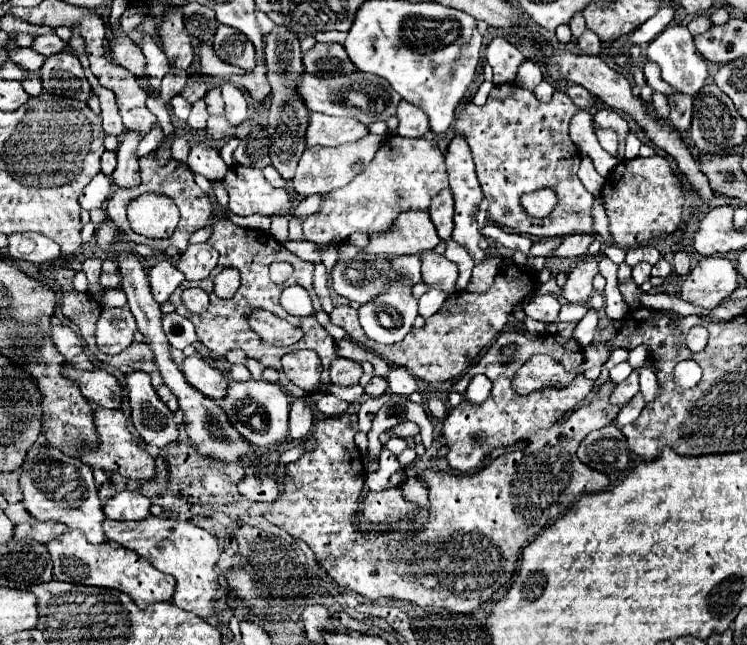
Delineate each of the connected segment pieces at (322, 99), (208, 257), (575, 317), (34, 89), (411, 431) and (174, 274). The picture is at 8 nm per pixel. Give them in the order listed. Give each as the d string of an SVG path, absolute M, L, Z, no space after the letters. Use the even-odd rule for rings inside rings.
M360 71L346 75L346 77L332 77L332 79L320 79L316 75L306 73L302 81L298 83L298 93L306 101L306 105L310 105L310 111L318 111L326 115L340 115L340 117L354 117L362 121L364 125L394 117L400 105L398 93L390 89L386 79L372 75L372 73L360 73Z
M208 243L188 245L180 261L176 263L176 267L186 275L188 281L206 279L216 265L218 265L218 251L212 249Z
M564 303L562 309L560 309L560 315L558 315L558 321L580 321L582 315L586 315L588 311L588 305L576 305L576 303Z
M32 73L30 77L26 77L24 81L22 81L22 85L24 85L24 89L32 95L32 97L36 97L36 95L40 95L44 89L42 89L42 83L40 83L40 77L38 77L38 73Z
M410 421L398 423L396 427L392 427L392 429L390 429L390 433L392 433L392 435L398 435L398 437L402 437L402 439L414 437L418 431L420 431L420 429L418 429L418 425L414 425L414 423L410 423Z
M164 259L160 263L156 263L150 269L150 285L152 285L152 293L154 299L158 303L168 301L168 297L176 291L176 287L184 281L184 275L174 267L174 263L170 259Z

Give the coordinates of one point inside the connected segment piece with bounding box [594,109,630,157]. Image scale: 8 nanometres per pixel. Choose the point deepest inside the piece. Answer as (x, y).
(605, 118)

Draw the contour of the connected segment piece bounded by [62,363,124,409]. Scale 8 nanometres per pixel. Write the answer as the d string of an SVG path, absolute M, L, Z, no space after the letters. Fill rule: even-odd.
M68 363L62 367L62 375L66 375L70 381L78 383L82 395L88 401L94 401L98 407L106 407L106 409L120 407L120 401L124 397L124 389L114 375L110 375L102 369L80 371L80 369L70 367Z

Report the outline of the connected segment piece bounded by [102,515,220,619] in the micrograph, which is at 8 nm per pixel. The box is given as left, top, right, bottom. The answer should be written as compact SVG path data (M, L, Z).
M148 515L146 519L138 523L126 523L126 521L112 521L104 519L102 523L104 533L108 539L120 543L122 547L128 547L148 559L158 571L168 573L176 579L172 603L184 611L192 611L206 619L208 615L214 615L214 601L218 591L218 543L216 537L212 537L206 529L200 529L194 523L184 523L178 519L168 517L156 517Z

